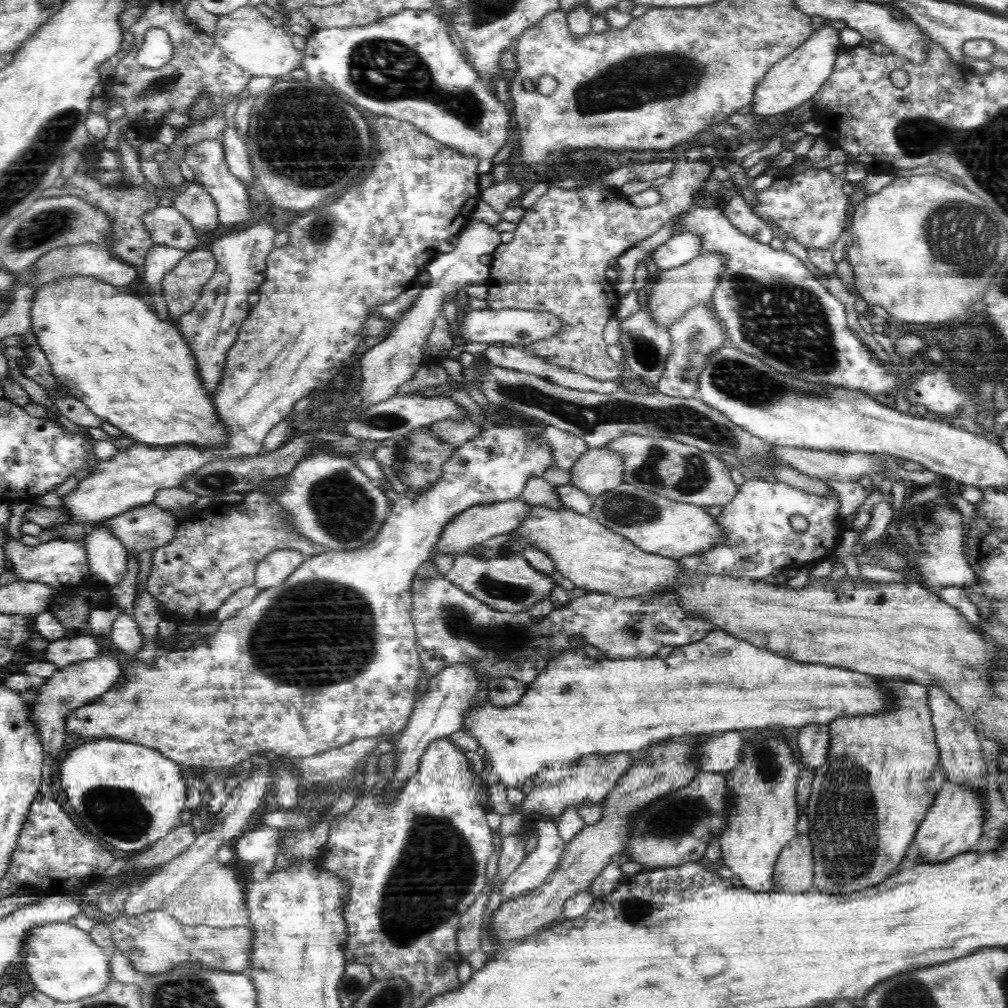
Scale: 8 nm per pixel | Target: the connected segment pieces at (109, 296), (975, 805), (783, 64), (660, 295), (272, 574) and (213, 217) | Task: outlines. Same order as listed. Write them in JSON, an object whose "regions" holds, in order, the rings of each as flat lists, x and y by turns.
{"regions":[[[72,275,49,282,38,287,34,291,33,303,31,306,31,331,36,337,38,347,44,351,50,371,57,378,60,385,65,385,69,392,80,399,102,422,108,421,110,424,122,430,124,435,136,440,136,442,154,445,158,447,171,447,177,444,188,444,200,449,223,449,227,439,222,421,218,418,213,405,212,394,205,388,204,381,201,380,200,369,197,367,197,359,186,343,181,331,172,322,162,320,155,312,150,310,144,298,134,294,126,294,122,288,100,281,98,277,92,275]],[[950,781,942,784,938,794,927,809,926,819,918,827,915,840,918,844,918,856,924,864,948,860,958,856,958,852,972,852,974,845,982,836,984,824,985,798,982,792,968,788,968,784]],[[825,20,816,29,802,46,794,49,786,59,778,62,759,82,755,89,754,114,774,116,774,114,787,113,788,110,795,110,792,106,800,106,811,100,825,84,835,68,835,61,838,59,838,52,843,46,840,39,841,25,834,21]],[[724,252,700,253,682,266,659,272,656,280,650,282,646,289,647,307,651,310,655,322,668,329,674,322,678,322,692,306,702,304,702,302,710,304,714,289,720,282,726,259,728,256,725,256]],[[292,549,276,550,268,554,256,568,255,586,260,591,279,586,307,559,308,556]],[[188,181,188,186,181,189,180,195,174,198,176,208,194,227,200,235,216,230,218,220,218,206,209,192,196,181]]]}

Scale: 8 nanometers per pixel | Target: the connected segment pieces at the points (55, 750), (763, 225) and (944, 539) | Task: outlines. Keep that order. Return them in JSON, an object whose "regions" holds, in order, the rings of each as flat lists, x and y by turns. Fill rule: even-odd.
{"regions":[[[98,655,96,658,74,663,73,666,62,667,37,690,36,698,30,703,32,722,40,731,44,752,53,760,58,758,66,742,66,717,71,710,92,703,96,698,115,686,123,676,122,666,114,656]],[[739,192,732,197,729,205,722,209,722,212,736,229,752,239,763,244,769,244,772,240,774,231,760,216,752,212]],[[936,506,934,514,932,514,932,522,926,524,926,528,922,528,922,541,926,552,918,554,920,558,916,558,916,572,926,576,926,582,932,586,932,592,944,586,958,586,964,588,966,585,974,585,978,581,978,576,972,571,967,562,963,550,965,550,964,532,962,532,962,516,960,511,948,506]]]}

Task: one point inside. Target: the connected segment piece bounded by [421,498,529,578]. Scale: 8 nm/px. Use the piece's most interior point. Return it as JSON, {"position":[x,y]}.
{"position":[471,528]}

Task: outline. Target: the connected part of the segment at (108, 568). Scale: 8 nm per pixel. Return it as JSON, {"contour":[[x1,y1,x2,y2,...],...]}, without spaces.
{"contour":[[103,524,88,531,84,538,88,554,89,571,92,576,117,587,127,574,129,554,124,544,118,540]]}

